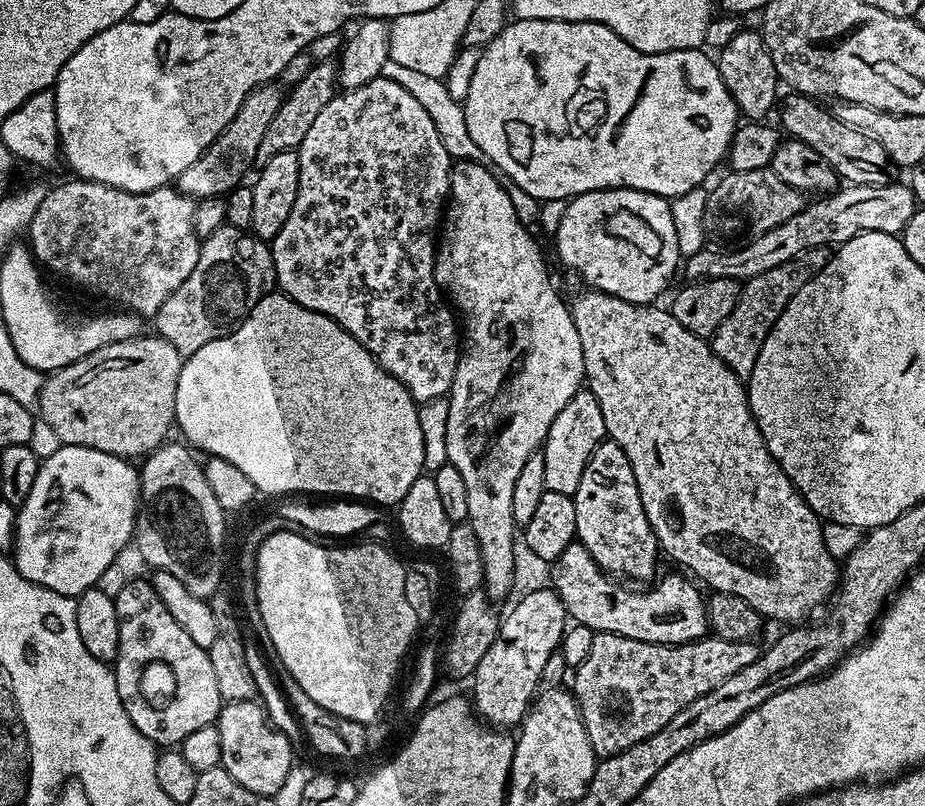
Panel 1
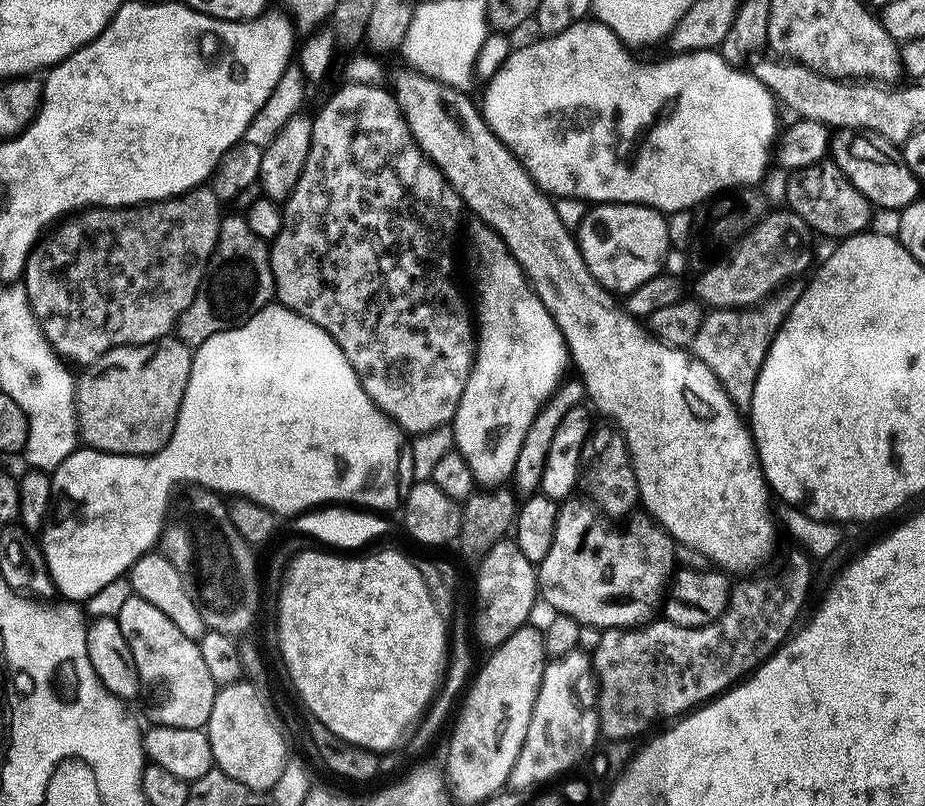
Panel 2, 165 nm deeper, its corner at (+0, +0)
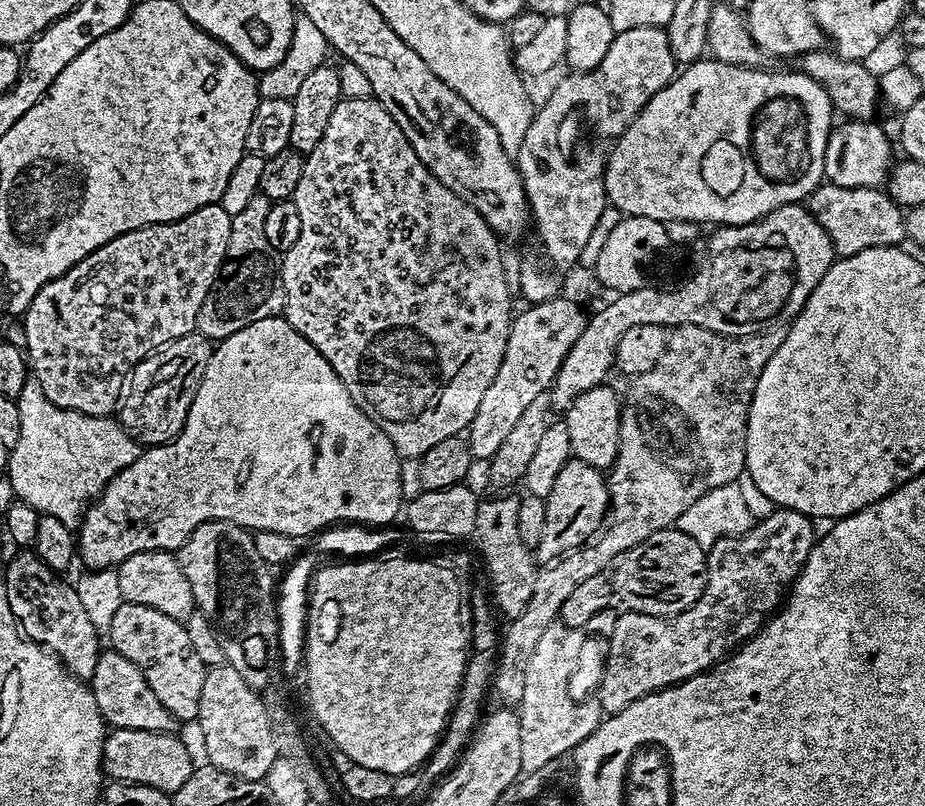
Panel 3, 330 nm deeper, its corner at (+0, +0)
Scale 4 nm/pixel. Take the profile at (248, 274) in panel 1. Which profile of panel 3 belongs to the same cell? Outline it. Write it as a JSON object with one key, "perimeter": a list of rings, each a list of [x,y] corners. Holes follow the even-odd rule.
{"perimeter":[[[259,194],[250,198],[230,222],[230,242],[226,246],[224,261],[220,273],[216,276],[202,310],[198,310],[196,331],[213,342],[230,338],[238,330],[246,330],[262,318],[280,316],[284,310],[284,287],[280,277],[278,254],[266,238],[266,210],[270,210],[273,201]]]}

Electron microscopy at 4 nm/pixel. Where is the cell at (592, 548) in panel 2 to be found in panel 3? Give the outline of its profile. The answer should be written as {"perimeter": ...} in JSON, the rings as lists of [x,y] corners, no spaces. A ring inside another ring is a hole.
{"perimeter":[[[569,458],[566,466],[558,470],[558,479],[554,482],[554,490],[545,499],[546,523],[542,542],[534,550],[534,556],[541,565],[547,566],[576,551],[589,543],[601,531],[610,512],[608,502],[608,486],[601,469],[586,466],[586,462]]]}

